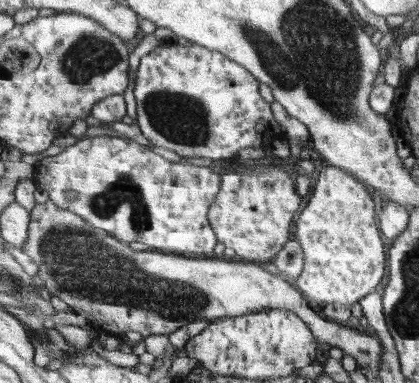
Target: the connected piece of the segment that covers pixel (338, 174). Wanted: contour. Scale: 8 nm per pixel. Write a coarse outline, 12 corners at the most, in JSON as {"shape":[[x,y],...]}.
{"shape":[[328,164],[295,222],[310,302],[352,306],[386,276],[366,183]]}

